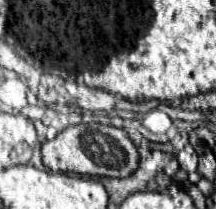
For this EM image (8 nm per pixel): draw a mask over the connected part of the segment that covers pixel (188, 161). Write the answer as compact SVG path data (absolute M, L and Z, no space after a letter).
M188 144L188 146L184 146L184 148L178 152L176 160L180 162L180 166L182 166L186 172L194 172L194 170L196 170L198 156L196 156L196 152L194 152L194 148L192 148L190 144Z

